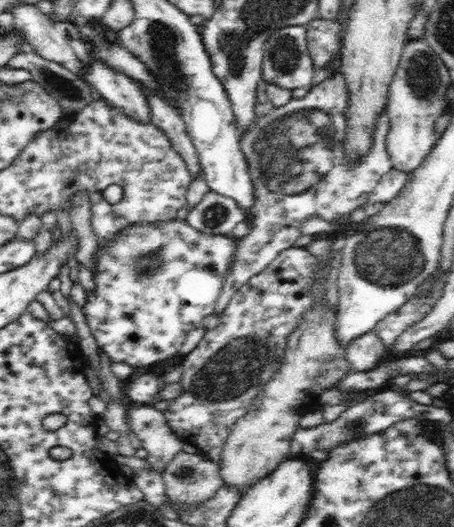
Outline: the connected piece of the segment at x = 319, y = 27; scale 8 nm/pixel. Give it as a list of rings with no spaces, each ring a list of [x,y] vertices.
[[[315,17],[307,26],[307,46],[316,69],[326,67],[341,49],[343,25],[337,20]]]

